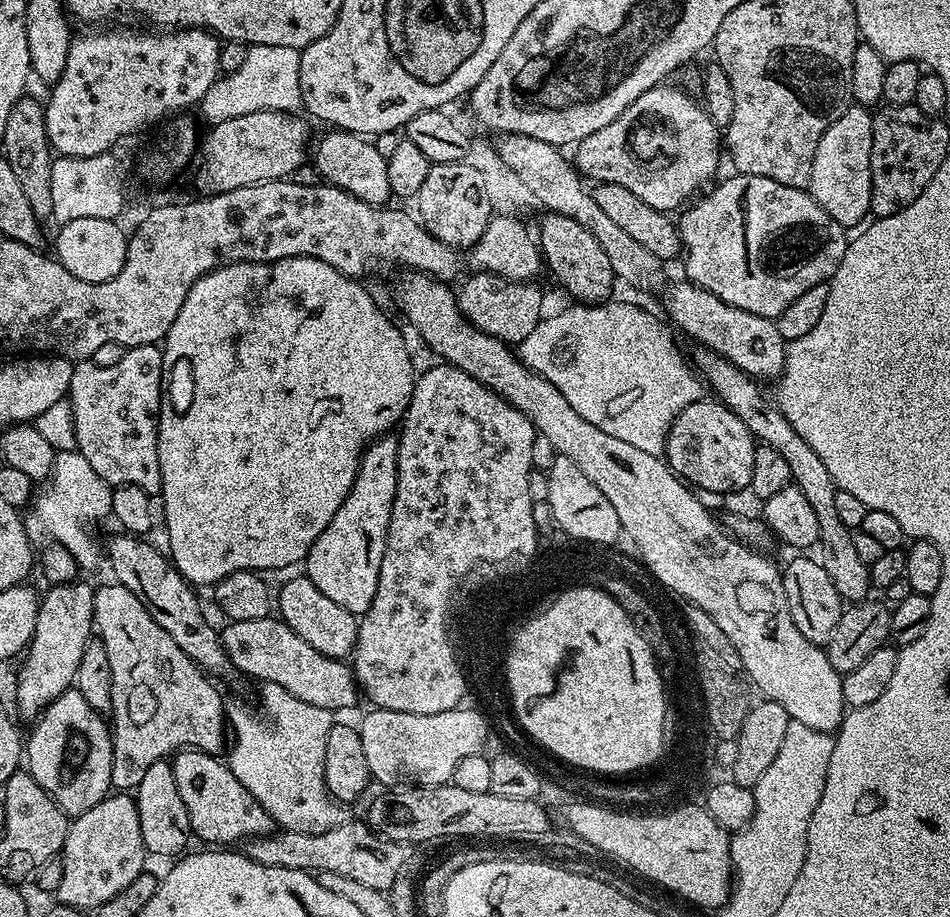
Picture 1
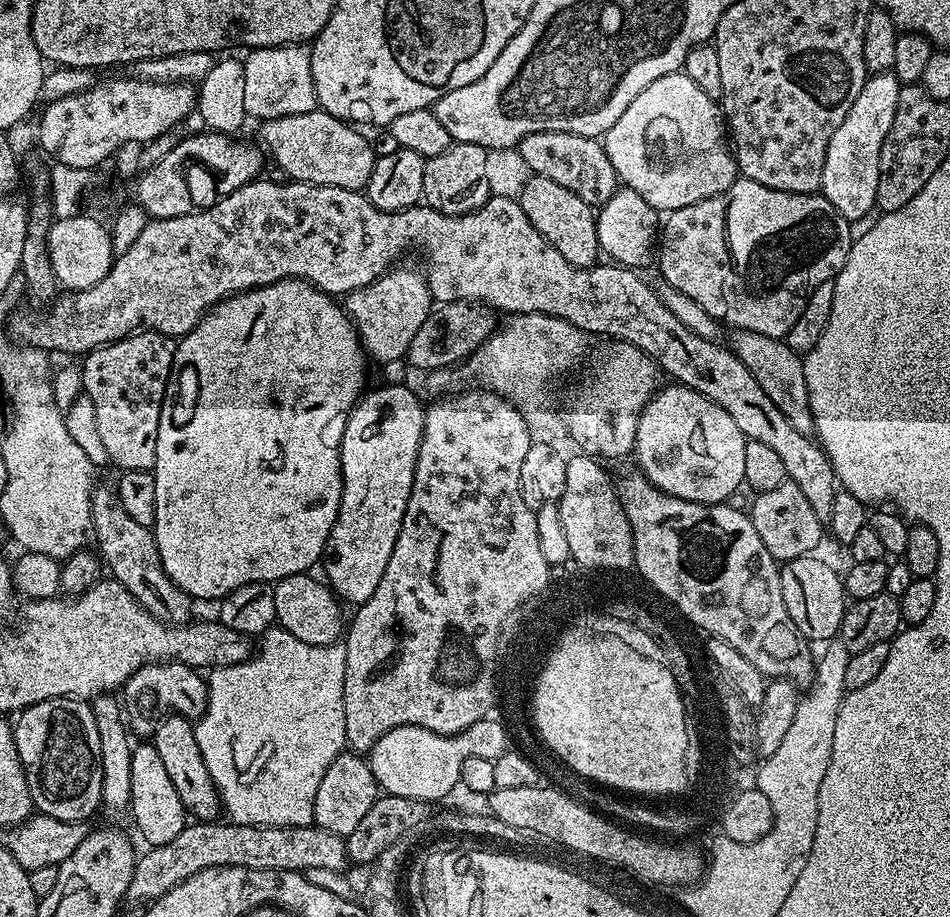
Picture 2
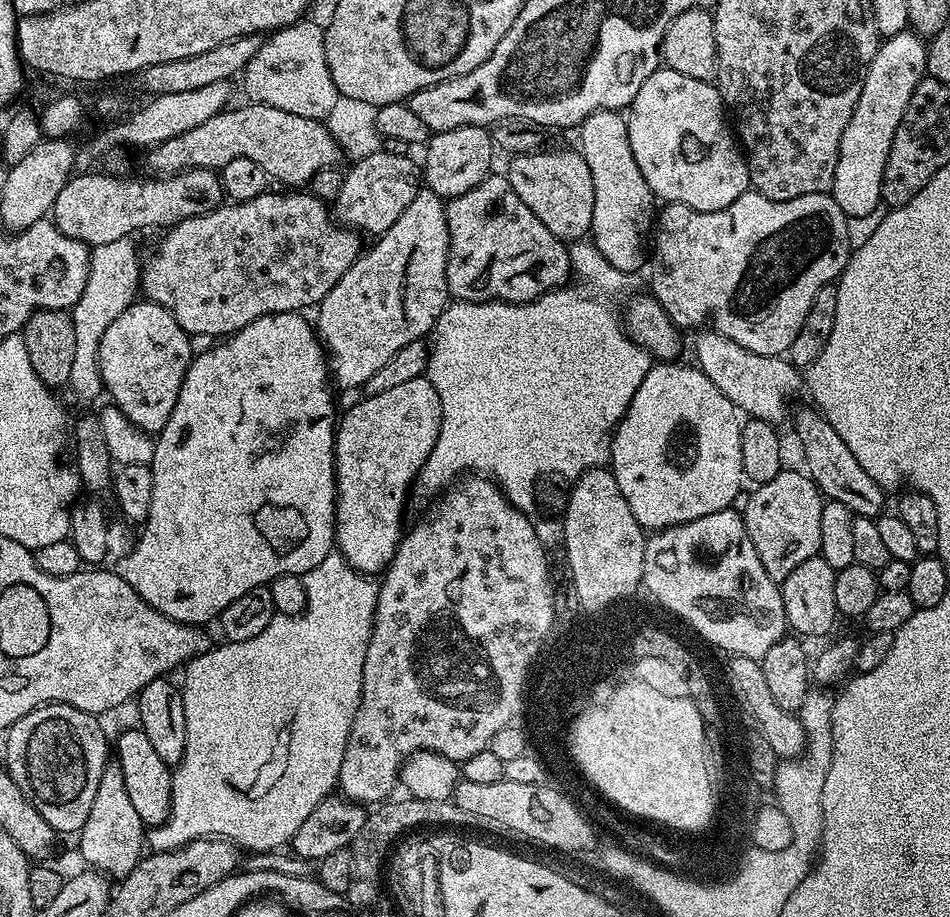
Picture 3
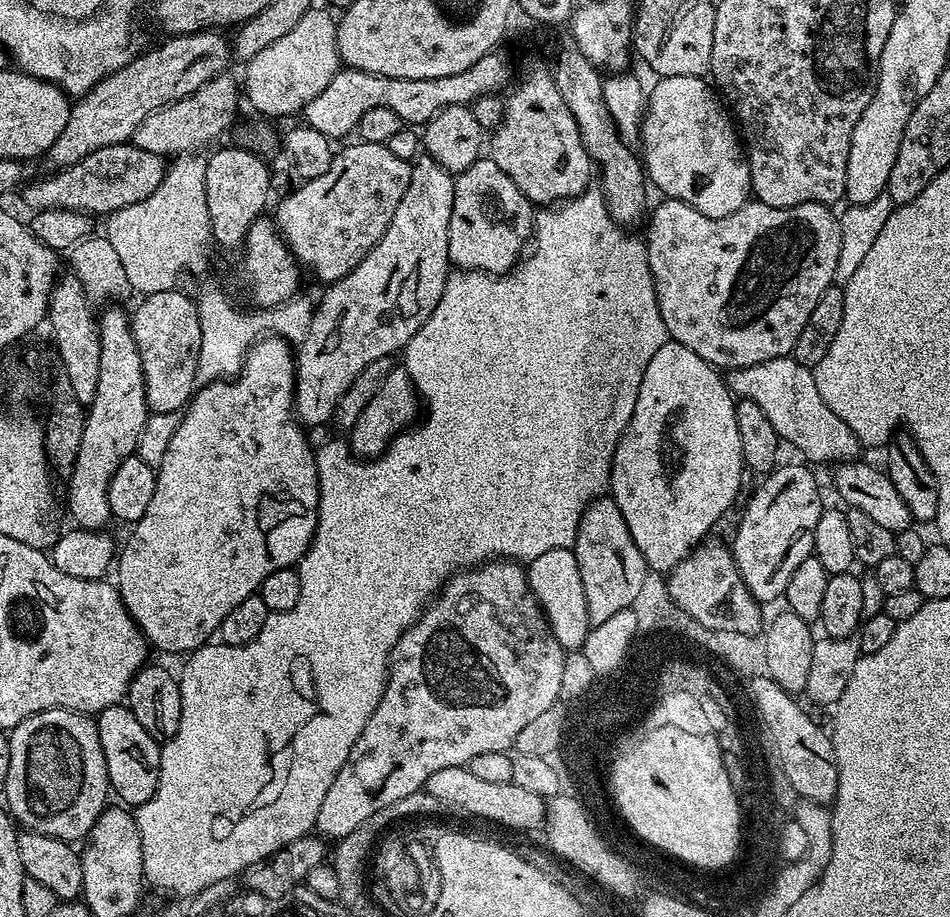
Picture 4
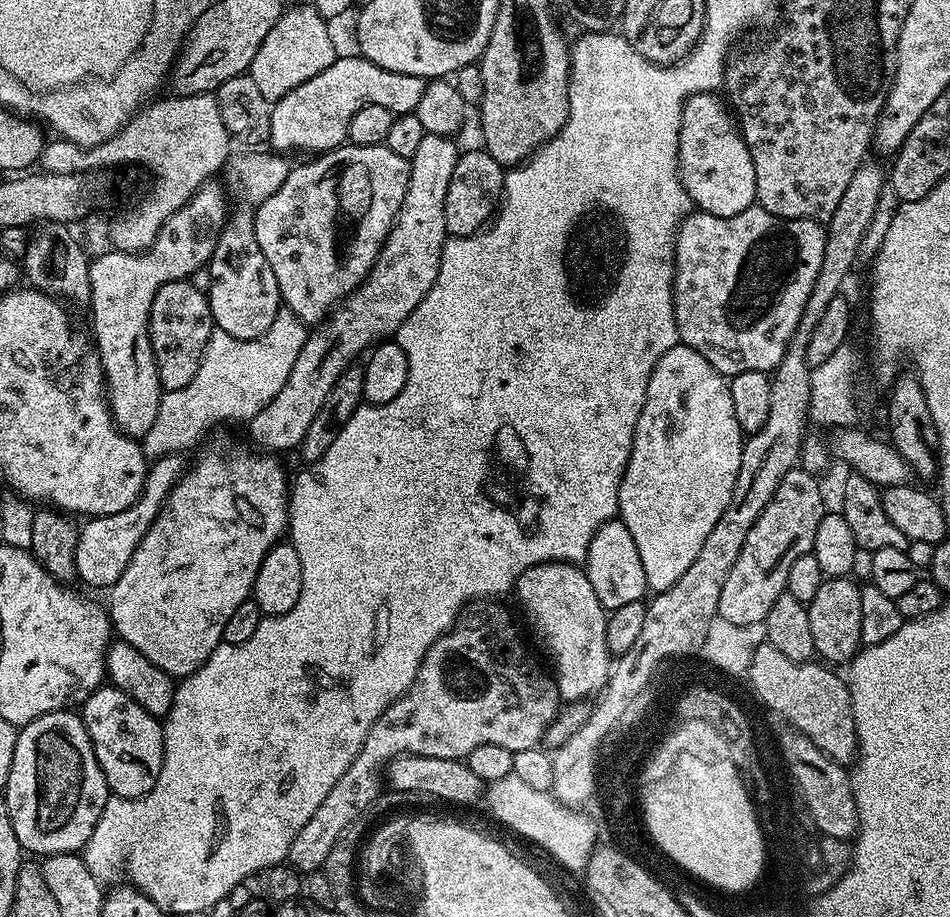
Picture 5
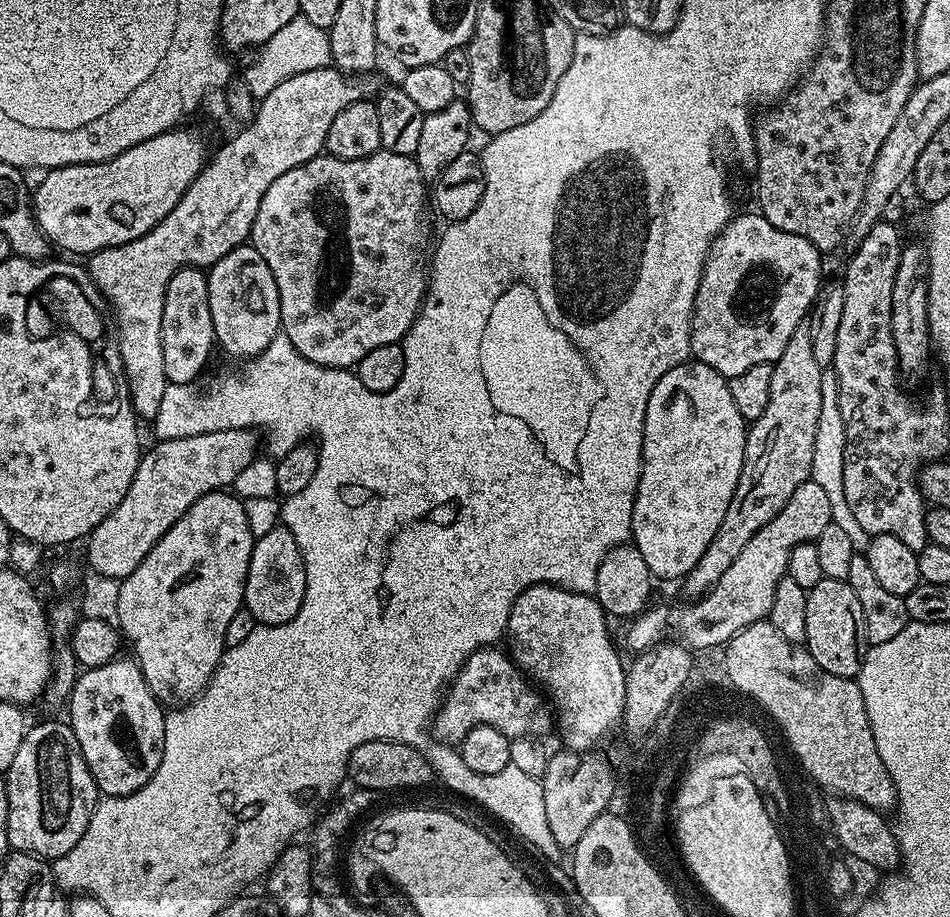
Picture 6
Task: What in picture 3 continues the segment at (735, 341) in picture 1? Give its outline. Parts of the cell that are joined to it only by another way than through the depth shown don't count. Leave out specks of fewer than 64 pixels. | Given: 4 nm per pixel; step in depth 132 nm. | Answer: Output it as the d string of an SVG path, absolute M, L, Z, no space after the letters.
M807 407L796 416L796 436L800 439L800 452L804 455L803 467L816 483L820 495L834 502L842 502L842 506L857 516L875 518L881 515L885 511L885 489L880 488L878 482L874 482L874 478L862 470L862 466L858 466L858 458L850 454L850 446L842 442L838 430L826 422L824 415L815 407Z

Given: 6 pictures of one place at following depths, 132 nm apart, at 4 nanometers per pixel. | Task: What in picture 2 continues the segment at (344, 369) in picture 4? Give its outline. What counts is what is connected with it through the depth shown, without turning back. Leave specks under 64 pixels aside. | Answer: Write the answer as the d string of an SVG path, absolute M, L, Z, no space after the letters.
M400 267L389 268L377 280L357 292L349 292L346 297L348 319L360 336L360 345L371 359L373 356L380 364L388 364L391 360L403 361L407 357L414 334L418 334L422 322L426 322L434 307L425 273Z

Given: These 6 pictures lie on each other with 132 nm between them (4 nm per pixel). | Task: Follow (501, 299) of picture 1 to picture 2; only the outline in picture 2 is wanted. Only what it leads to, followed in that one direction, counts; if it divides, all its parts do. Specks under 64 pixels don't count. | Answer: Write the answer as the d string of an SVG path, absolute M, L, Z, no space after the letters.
M470 300L436 304L426 322L422 322L418 334L414 334L414 342L410 342L407 363L412 363L421 374L451 369L451 364L459 365L476 349L481 348L497 327L497 313L487 304L478 304Z

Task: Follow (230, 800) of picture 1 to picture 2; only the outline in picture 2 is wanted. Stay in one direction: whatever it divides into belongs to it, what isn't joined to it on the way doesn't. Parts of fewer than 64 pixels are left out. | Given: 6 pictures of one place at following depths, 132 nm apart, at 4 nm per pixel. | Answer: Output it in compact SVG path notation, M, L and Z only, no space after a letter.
M175 714L165 715L156 726L156 731L150 737L150 743L158 750L165 769L174 782L174 790L178 790L178 798L182 798L185 813L192 812L197 821L215 820L221 815L222 805L212 784L210 774L206 770L206 762L202 762L196 733L193 725L185 717Z

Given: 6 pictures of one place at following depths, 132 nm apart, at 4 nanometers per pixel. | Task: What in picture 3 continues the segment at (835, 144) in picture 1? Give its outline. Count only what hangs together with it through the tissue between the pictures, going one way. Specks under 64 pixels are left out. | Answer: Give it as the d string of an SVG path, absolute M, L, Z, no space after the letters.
M911 30L887 37L876 49L868 67L866 82L862 82L862 94L854 114L842 134L838 150L838 166L834 170L831 195L847 217L870 214L882 203L880 187L886 170L886 158L890 158L890 146L906 106L910 106L910 94L914 86L924 79L928 70L928 50L925 41Z

